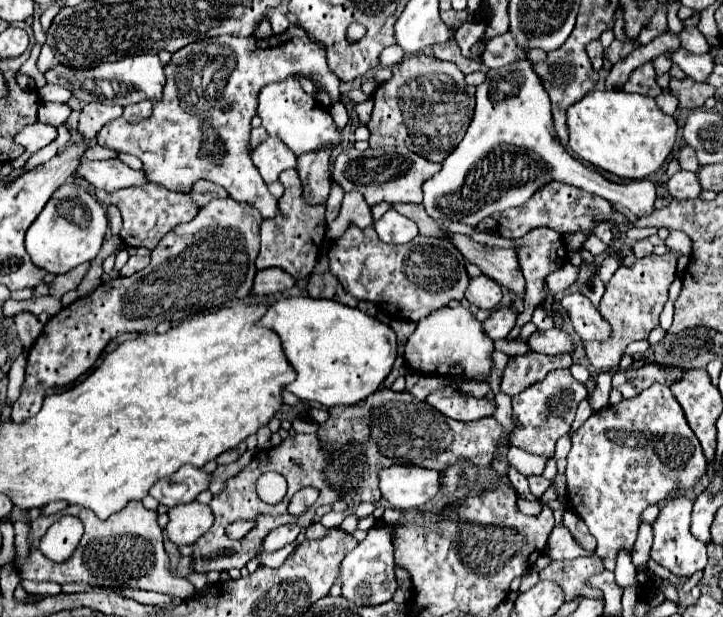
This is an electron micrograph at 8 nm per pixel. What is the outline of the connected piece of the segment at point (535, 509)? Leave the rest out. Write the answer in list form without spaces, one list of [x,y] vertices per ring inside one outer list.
[[[521,497],[517,498],[517,507],[525,515],[537,516],[541,510],[541,504],[538,501],[527,501]]]

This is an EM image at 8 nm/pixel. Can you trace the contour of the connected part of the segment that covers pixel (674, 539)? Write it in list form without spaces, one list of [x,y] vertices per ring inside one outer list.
[[[685,497],[671,499],[665,503],[665,507],[661,507],[661,513],[653,523],[655,541],[651,547],[651,559],[657,561],[661,567],[669,569],[673,575],[693,575],[707,565],[707,545],[699,543],[699,539],[691,535],[691,507],[693,501]]]

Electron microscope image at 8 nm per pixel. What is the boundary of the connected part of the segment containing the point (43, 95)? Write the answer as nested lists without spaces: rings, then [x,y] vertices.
[[[54,83],[46,84],[38,89],[37,93],[43,102],[65,103],[72,97],[71,91]]]

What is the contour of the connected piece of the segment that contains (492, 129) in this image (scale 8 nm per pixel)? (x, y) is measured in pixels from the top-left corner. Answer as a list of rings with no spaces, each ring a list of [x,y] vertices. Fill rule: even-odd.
[[[527,57],[487,71],[487,79],[477,87],[473,121],[463,141],[441,165],[441,171],[423,183],[425,211],[431,219],[441,223],[459,221],[477,227],[479,221],[495,211],[523,205],[539,187],[551,181],[599,195],[629,209],[637,217],[655,211],[655,185],[649,179],[613,183],[599,171],[571,157],[559,143],[551,115],[551,99],[547,99],[543,81],[535,75],[535,65]]]

